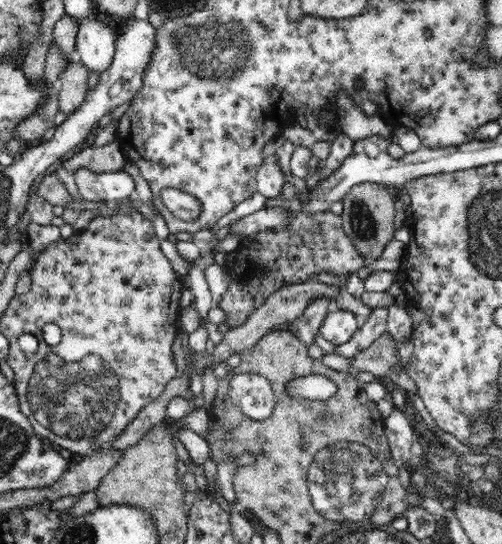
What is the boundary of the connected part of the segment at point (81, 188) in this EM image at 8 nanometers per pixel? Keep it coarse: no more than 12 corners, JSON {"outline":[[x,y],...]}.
{"outline":[[125,171],[74,173],[82,199],[118,201],[130,197],[134,179]]}

